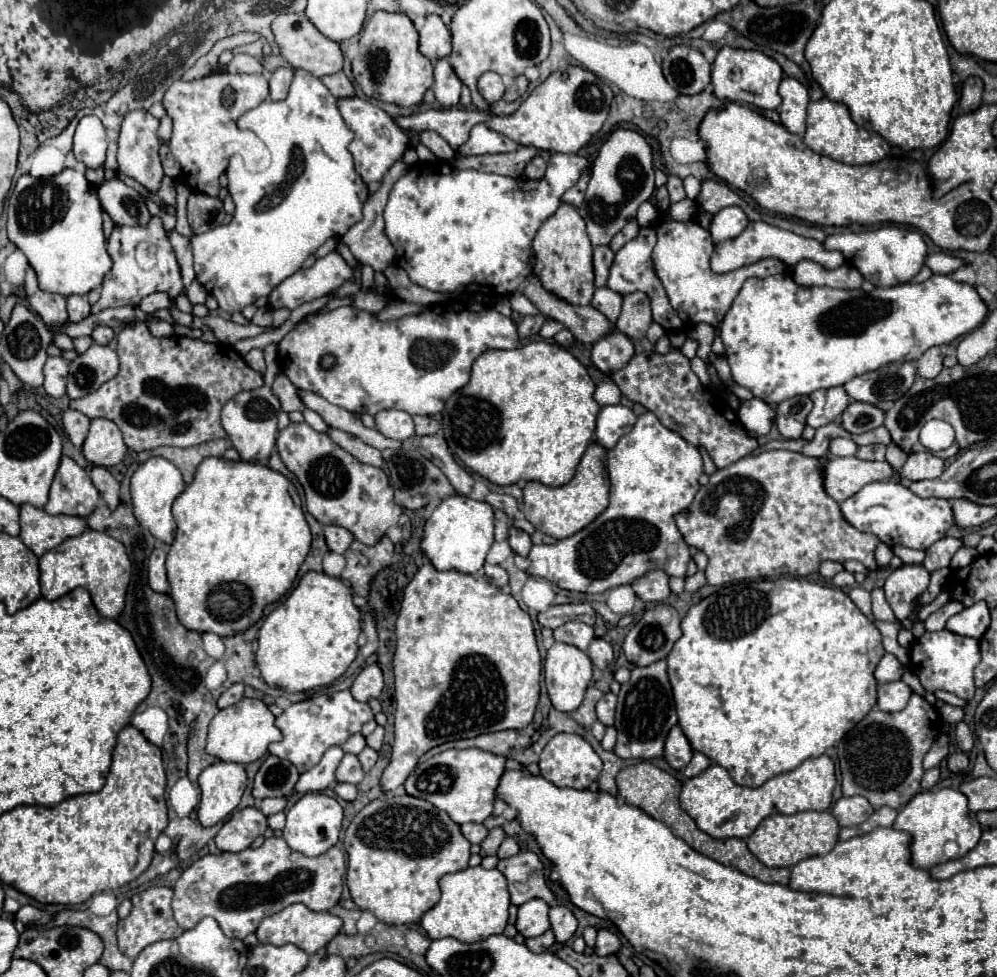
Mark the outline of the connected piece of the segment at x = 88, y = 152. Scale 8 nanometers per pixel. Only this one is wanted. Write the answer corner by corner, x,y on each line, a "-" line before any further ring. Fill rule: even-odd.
84,116
74,136
74,156
88,168
100,168
106,160
106,128
96,116

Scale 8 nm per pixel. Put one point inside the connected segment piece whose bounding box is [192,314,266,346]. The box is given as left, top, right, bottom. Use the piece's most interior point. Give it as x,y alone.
226,332

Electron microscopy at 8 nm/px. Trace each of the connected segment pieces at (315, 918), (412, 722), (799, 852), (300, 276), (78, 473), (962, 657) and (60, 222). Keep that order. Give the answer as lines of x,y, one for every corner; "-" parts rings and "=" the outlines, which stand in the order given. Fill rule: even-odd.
292,904
264,918
256,930
256,936
262,944
274,944
274,946
294,944
302,948
306,954
316,954
320,948
326,948
326,944
340,932
340,928
342,928
342,920
338,916
330,912
314,912
304,904
=
432,562
416,572
404,590
402,608
396,618
396,652
394,652
394,694
396,726
392,760
382,774
384,792
396,790
418,764
418,758
430,748
458,738
474,738
498,730
526,728
540,698
542,660
536,646
530,616
518,606
514,596
492,586
482,574
464,574
458,570
440,572
=
828,810
826,812
798,812
792,816
774,814
774,816
764,818
746,842
748,842
750,852
762,864
770,868
780,868
780,866
792,868
804,858
828,854
838,842
838,832
840,832
840,826
=
334,250
328,256
318,258
312,268
298,270
296,274
280,282
270,292
268,306
272,310
278,308
294,310
304,302
312,302
314,298
330,294
350,278
352,278
352,268
=
62,456
60,468
50,488
50,500
46,504
48,514
90,516
98,504
98,490
90,476
72,458
=
940,630
940,632
926,632
922,638
914,640
912,648
910,648
910,672
914,672
924,690
928,694
934,694
936,690
946,690
956,694
958,698
970,700
974,696
974,668
980,662
980,648
978,648
978,640
974,638
966,638
966,636
958,636
950,630
=
64,170
52,178
20,176
8,202
8,238
24,252
30,266
38,274
40,288
46,292
72,296
88,294
102,284
104,276
112,268
112,260
106,252
106,238
102,232
102,208
92,186
80,170

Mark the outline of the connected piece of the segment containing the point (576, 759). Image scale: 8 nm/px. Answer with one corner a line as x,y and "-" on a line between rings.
556,734
546,744
546,748
542,750
538,766
540,766
540,774
548,782
552,782
554,786
586,790
586,788
590,788
592,782
598,780
600,770
602,770
602,760
582,736
578,736
578,734

